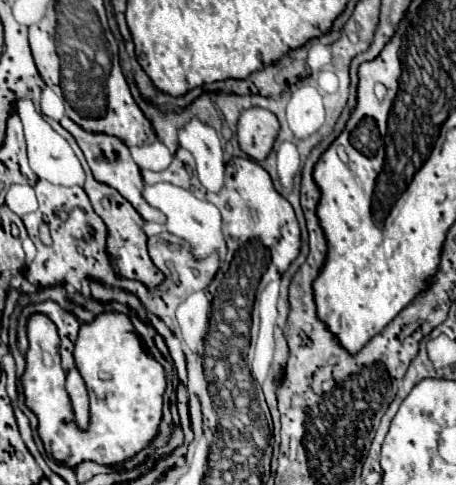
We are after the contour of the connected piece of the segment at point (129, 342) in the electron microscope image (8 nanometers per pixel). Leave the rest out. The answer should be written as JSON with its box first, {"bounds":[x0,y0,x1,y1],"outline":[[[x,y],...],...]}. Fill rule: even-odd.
{"bounds":[21,313,165,469],"outline":[[[101,313],[99,317],[95,317],[93,323],[81,325],[73,355],[76,368],[81,373],[88,390],[90,413],[89,431],[81,431],[75,425],[71,401],[65,389],[66,371],[61,367],[60,338],[57,328],[45,315],[33,315],[29,319],[29,325],[27,325],[29,351],[25,355],[27,365],[25,365],[25,373],[21,377],[25,405],[37,415],[37,419],[39,419],[37,433],[43,441],[47,455],[53,457],[57,463],[63,463],[71,469],[75,469],[81,461],[93,461],[93,463],[109,467],[109,465],[123,463],[123,461],[135,457],[139,451],[143,451],[155,439],[161,417],[163,417],[161,409],[163,409],[163,393],[165,393],[165,373],[163,373],[163,367],[141,345],[139,337],[133,331],[135,329],[133,329],[129,317],[123,313]]]}

